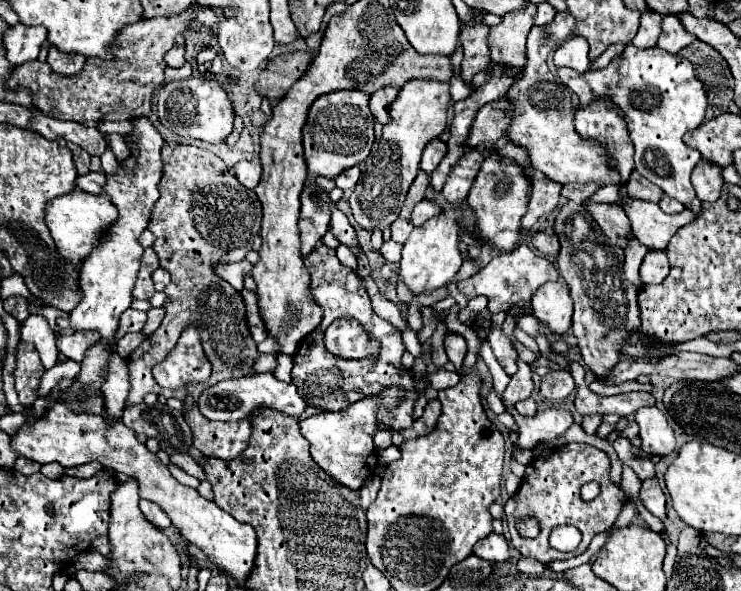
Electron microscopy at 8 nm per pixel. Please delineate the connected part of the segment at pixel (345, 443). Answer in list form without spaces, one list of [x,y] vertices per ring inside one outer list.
[[[387,387],[379,395],[369,395],[367,399],[361,399],[351,403],[351,407],[337,411],[337,413],[315,413],[307,419],[299,421],[301,435],[311,445],[311,457],[313,461],[327,471],[335,481],[339,481],[345,487],[351,487],[351,491],[359,491],[365,479],[369,479],[377,467],[377,451],[373,445],[373,435],[379,431],[379,409],[395,409],[404,400],[407,391],[403,387]]]

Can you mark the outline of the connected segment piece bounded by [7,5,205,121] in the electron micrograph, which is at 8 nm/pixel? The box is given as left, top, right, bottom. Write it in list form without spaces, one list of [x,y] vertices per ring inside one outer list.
[[[191,5],[187,11],[169,17],[143,19],[139,23],[127,25],[115,43],[115,61],[103,59],[87,59],[83,71],[75,77],[65,77],[55,71],[47,63],[39,59],[31,63],[23,63],[15,67],[7,87],[27,87],[33,91],[35,107],[51,115],[53,119],[63,121],[123,121],[137,117],[151,117],[151,105],[157,89],[163,85],[163,55],[175,45],[175,37],[191,27],[195,21],[195,13],[205,7]]]

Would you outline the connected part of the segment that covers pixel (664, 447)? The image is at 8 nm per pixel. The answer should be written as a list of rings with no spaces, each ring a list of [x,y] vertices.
[[[647,405],[635,411],[635,421],[639,423],[641,429],[639,437],[643,451],[665,457],[675,449],[673,429],[669,427],[665,415],[655,405]]]

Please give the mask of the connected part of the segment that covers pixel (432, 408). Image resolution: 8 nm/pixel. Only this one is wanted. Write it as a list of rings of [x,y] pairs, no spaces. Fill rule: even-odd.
[[[431,399],[427,401],[427,407],[423,411],[423,415],[413,423],[413,427],[401,431],[401,435],[405,439],[413,439],[413,437],[423,437],[423,435],[429,435],[433,429],[435,429],[435,423],[441,415],[441,403],[437,399]]]

